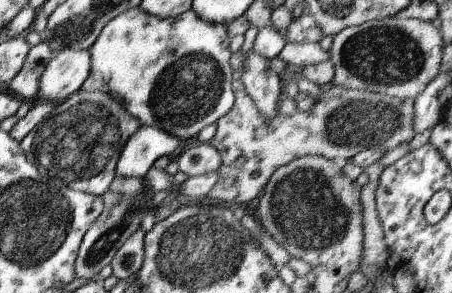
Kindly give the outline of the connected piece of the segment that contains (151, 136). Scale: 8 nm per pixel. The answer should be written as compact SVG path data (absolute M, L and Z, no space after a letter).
M139 127L123 145L117 159L115 177L143 179L145 173L153 167L153 161L169 155L181 143L179 137L173 137L165 127Z

